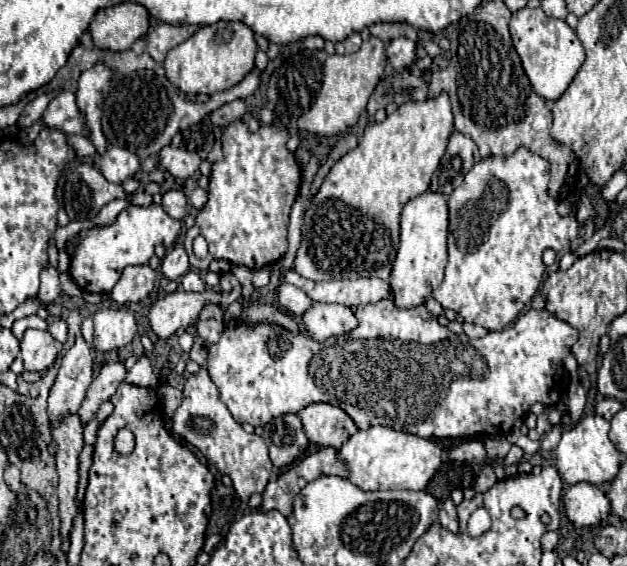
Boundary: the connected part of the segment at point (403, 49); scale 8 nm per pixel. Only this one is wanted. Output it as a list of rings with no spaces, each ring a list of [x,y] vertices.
[[[399,36],[387,44],[387,58],[391,66],[399,72],[415,60],[415,50],[417,50],[417,44],[413,40]]]

